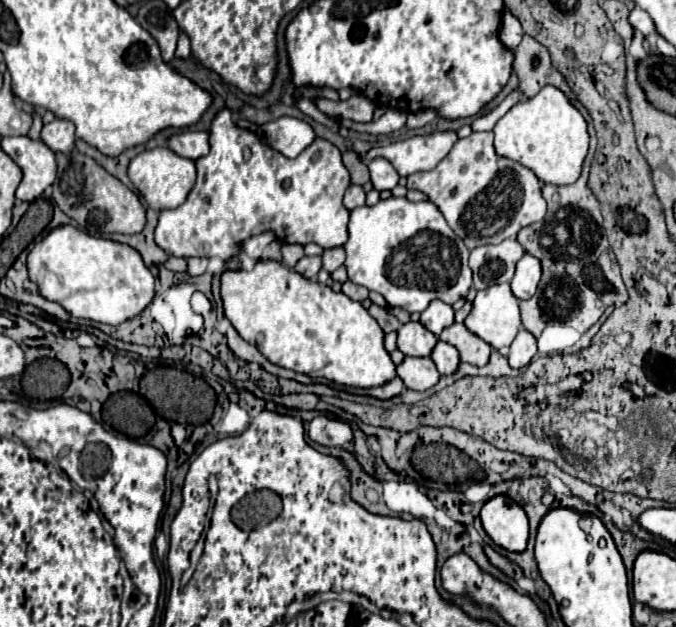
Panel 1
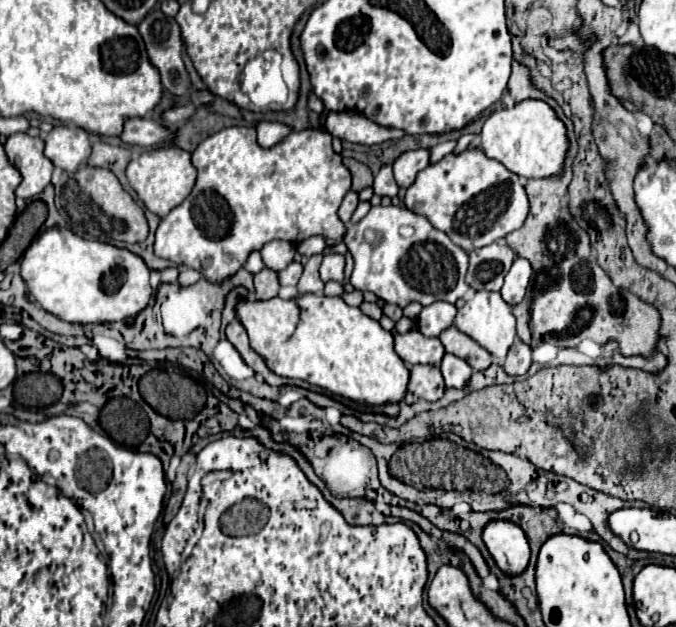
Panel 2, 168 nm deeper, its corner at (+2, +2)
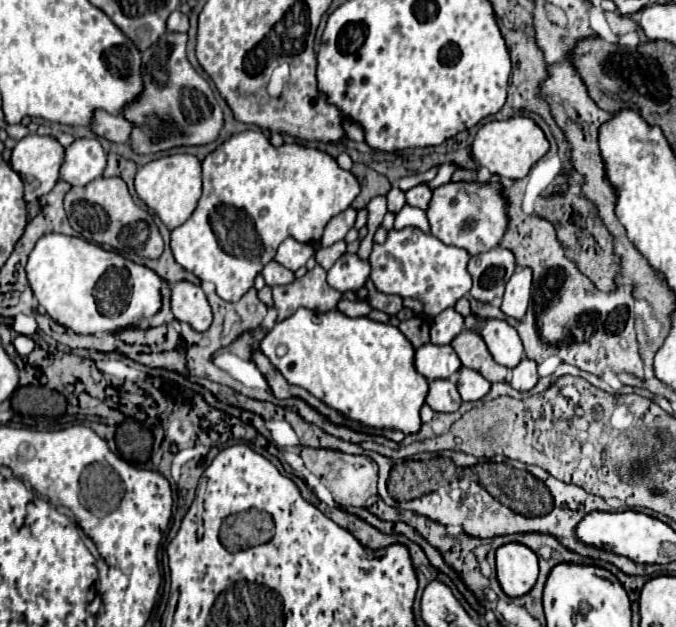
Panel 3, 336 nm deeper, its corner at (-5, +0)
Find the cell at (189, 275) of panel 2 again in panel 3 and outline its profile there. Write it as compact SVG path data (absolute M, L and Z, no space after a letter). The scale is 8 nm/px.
M188 281L172 285L170 307L176 321L188 323L198 333L208 331L212 325L212 309L202 287L196 287Z

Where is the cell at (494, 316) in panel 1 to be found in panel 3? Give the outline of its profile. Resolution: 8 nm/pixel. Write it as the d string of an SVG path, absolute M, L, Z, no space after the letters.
M468 315L466 323L468 325L480 323L480 327L482 327L480 335L482 335L484 343L488 345L488 351L496 363L500 363L508 369L514 369L522 361L522 357L524 357L522 341L520 341L516 329L510 327L506 321L498 321L498 319L480 321L480 319Z

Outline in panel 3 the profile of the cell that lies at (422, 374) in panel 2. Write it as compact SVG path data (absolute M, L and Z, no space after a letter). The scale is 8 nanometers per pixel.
M436 379L430 381L430 391L426 397L426 403L436 411L436 413L452 413L458 411L462 405L460 393L456 389L454 379Z

